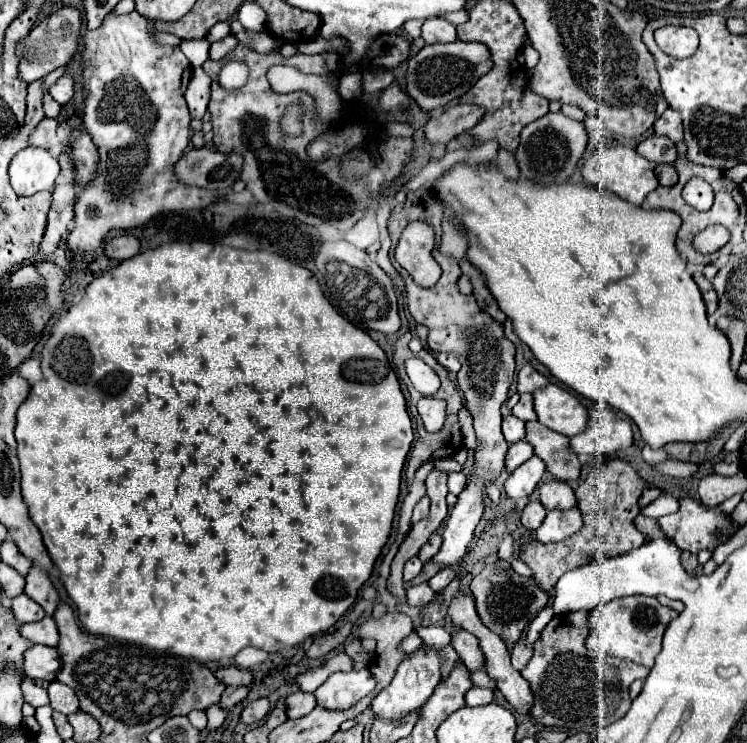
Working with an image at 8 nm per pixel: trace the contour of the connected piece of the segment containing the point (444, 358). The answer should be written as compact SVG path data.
M435 353L435 359L449 371L449 375L457 375L457 371L461 369L461 363L459 359L453 355L453 353Z

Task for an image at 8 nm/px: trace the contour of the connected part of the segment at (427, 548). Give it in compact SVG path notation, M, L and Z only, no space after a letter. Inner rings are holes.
M433 533L433 535L429 537L429 541L421 547L419 559L421 559L423 563L427 563L439 549L441 549L441 535L439 535L439 533Z

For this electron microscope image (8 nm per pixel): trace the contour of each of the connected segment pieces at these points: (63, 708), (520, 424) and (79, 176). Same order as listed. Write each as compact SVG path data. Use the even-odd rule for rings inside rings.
M53 681L49 685L49 699L51 699L51 707L65 713L65 715L71 715L75 711L79 711L77 707L77 695L63 683L57 683Z
M515 415L503 417L503 435L507 439L507 443L517 443L525 437L525 421L517 419Z
M79 135L73 141L71 157L75 163L75 183L79 187L87 187L93 181L93 175L97 173L97 147L91 141L89 135Z

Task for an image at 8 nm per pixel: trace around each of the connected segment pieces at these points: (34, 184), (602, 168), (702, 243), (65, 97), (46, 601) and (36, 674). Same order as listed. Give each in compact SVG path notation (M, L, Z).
M27 147L19 151L11 165L9 165L9 177L11 185L17 195L35 195L37 191L51 191L53 183L59 175L59 163L57 159L47 151L39 147Z
M615 145L609 149L601 149L595 151L581 167L581 175L585 179L587 185L595 187L595 189L605 189L611 191L615 195L619 195L621 199L633 203L633 205L641 205L643 199L647 197L647 193L651 193L653 189L657 189L657 177L653 173L653 163L649 163L647 159L643 159L641 155L637 155L635 149L631 147L623 147L623 145Z
M709 225L707 231L701 231L695 235L693 247L697 247L697 251L709 255L709 253L719 251L723 245L727 245L729 239L731 239L731 235L723 225Z
M63 75L49 87L49 95L61 105L67 103L73 97L73 93L75 93L75 79L71 75Z
M33 565L25 579L27 579L25 595L31 597L33 601L37 601L47 611L47 615L53 615L57 609L57 603L59 603L59 595L55 591L51 579L47 577L47 573Z
M31 645L23 655L23 671L35 681L53 681L59 669L59 653L53 647Z

